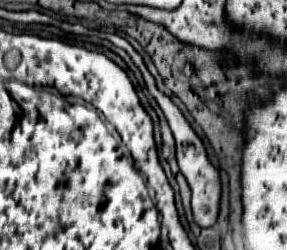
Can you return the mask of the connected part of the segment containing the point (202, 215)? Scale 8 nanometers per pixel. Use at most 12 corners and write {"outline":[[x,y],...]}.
{"outline":[[148,86],[177,141],[177,163],[199,227],[219,217],[221,179],[169,96]]}

